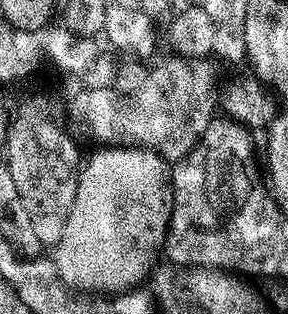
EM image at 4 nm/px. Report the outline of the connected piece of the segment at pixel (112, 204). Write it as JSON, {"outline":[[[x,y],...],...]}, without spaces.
{"outline":[[[100,148],[100,151],[89,160],[88,167],[86,167],[85,170],[83,167],[83,169],[79,171],[74,204],[68,213],[66,228],[62,228],[62,236],[56,241],[54,247],[54,261],[56,267],[63,273],[64,283],[68,285],[69,288],[75,288],[77,291],[80,289],[125,292],[139,287],[141,283],[153,273],[154,263],[157,261],[157,259],[155,260],[156,253],[158,255],[161,253],[166,237],[166,227],[172,218],[172,191],[174,186],[173,183],[168,183],[168,170],[164,166],[167,166],[165,159],[155,154],[152,150],[143,148]]]}

